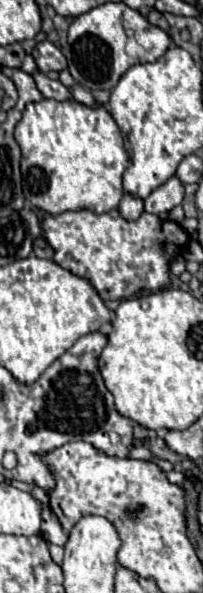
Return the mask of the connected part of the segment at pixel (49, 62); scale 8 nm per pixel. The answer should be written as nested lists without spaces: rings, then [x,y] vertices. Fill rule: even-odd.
[[[42,41],[34,47],[32,51],[32,57],[36,59],[36,65],[42,73],[48,73],[48,71],[64,71],[68,67],[66,63],[66,57],[62,55],[62,51],[52,43],[52,41]]]

